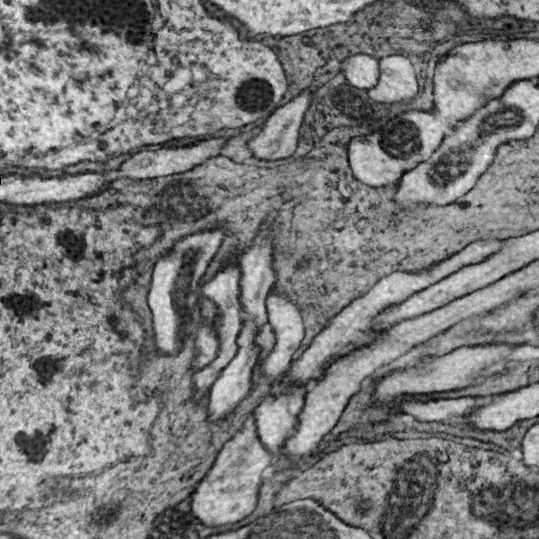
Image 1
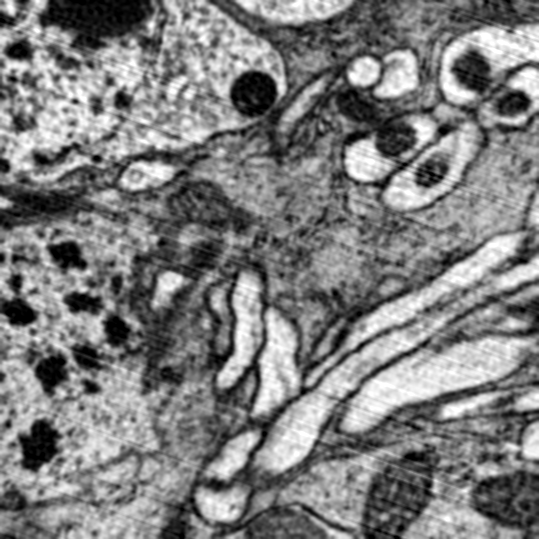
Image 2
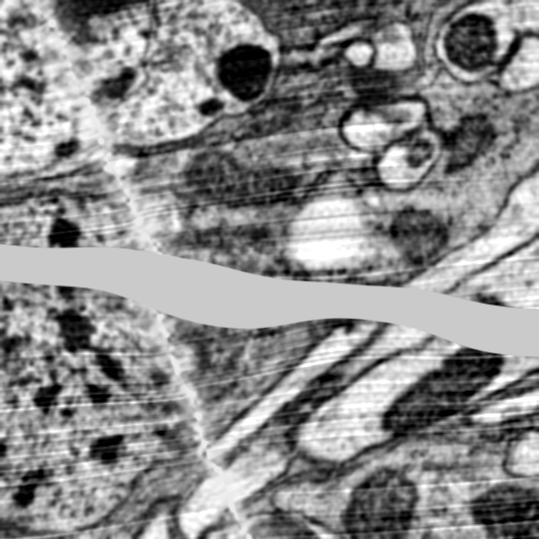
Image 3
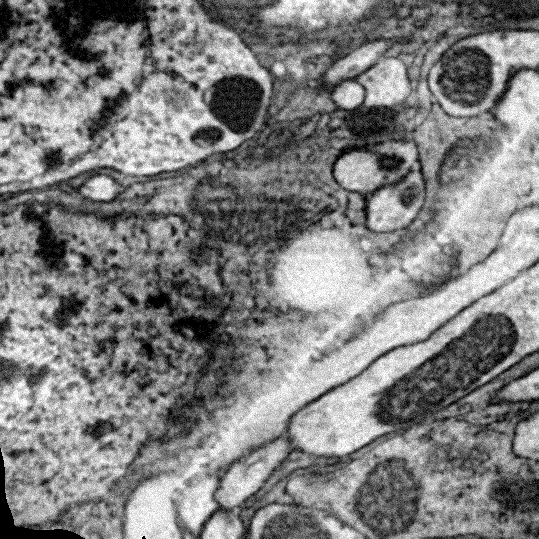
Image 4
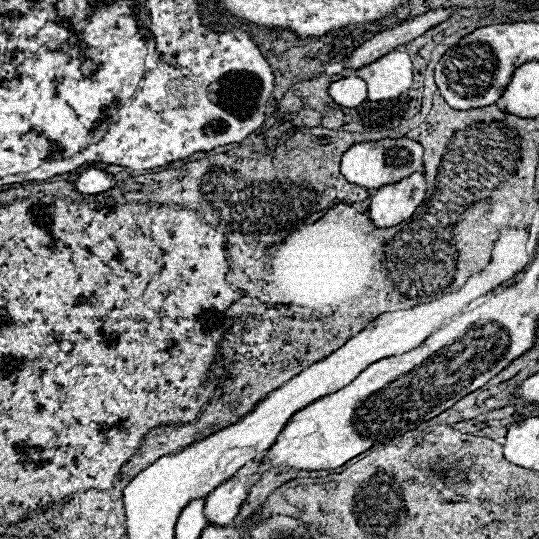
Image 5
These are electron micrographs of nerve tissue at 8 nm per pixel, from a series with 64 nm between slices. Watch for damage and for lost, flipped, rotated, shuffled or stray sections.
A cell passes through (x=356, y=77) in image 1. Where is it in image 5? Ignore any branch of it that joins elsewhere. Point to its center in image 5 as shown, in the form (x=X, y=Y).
(x=350, y=93)

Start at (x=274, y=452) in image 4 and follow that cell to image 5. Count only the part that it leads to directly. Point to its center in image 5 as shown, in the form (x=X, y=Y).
(x=221, y=508)

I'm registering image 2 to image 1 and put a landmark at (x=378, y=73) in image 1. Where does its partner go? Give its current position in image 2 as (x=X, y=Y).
(x=382, y=68)

